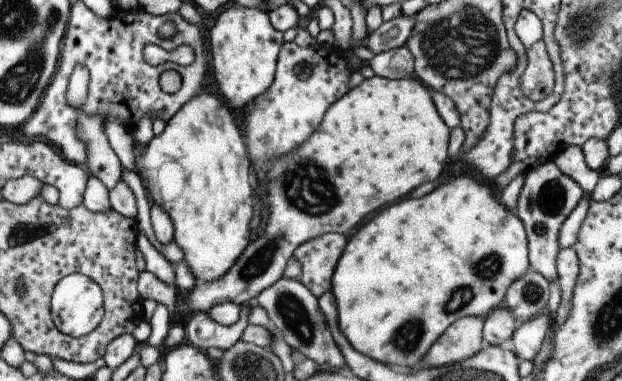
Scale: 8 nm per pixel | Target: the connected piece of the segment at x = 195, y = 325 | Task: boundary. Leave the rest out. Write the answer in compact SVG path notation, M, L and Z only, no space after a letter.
M206 312L206 314L196 314L196 316L188 318L184 324L184 332L186 332L186 342L196 344L198 348L208 350L210 346L214 346L214 348L220 348L222 352L226 352L244 338L244 332L248 326L250 326L250 322L246 322L242 318L238 324L228 328L228 326L216 322Z

